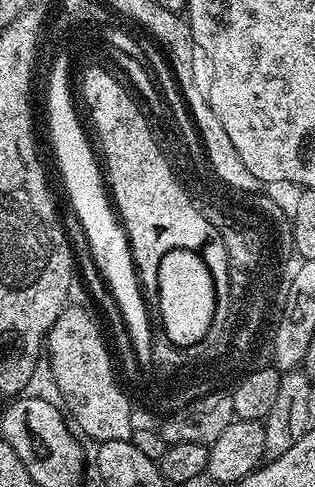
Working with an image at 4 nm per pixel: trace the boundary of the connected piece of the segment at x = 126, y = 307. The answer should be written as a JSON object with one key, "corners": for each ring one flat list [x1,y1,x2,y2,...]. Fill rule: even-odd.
{"corners":[[57,58,53,61,53,70,47,88,47,130,51,140,51,148,55,156,58,170,64,181,63,186,67,198,73,208,79,224,83,227,82,235,87,240,89,256,94,260,95,267,106,283,115,303,121,309,122,319,125,320,129,336,133,342,134,351,140,365,151,364,154,331,151,332,151,322,147,306,137,278,137,264,132,256,131,243,125,229,118,218,108,187,105,185,103,170,84,128,81,126,71,84,69,72,73,70,70,59],[92,146,92,148,91,148],[95,153,95,154,94,154]]}

